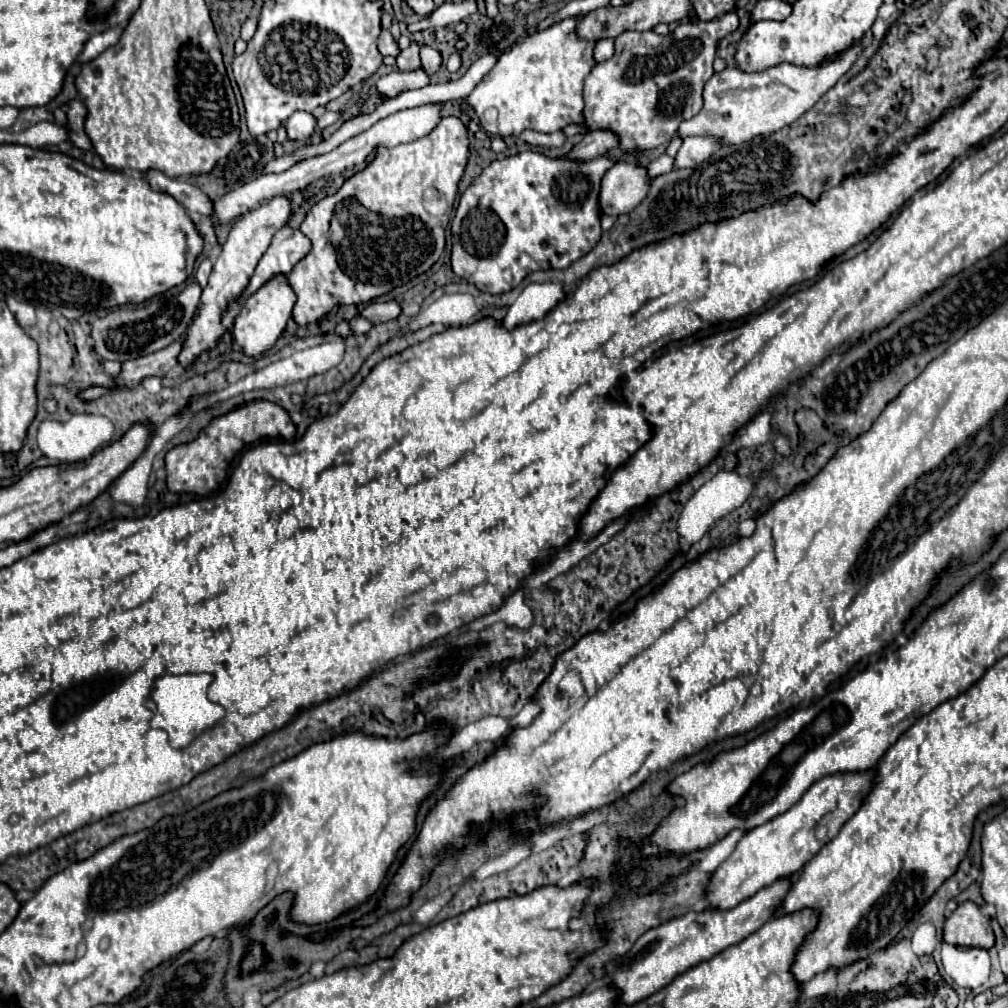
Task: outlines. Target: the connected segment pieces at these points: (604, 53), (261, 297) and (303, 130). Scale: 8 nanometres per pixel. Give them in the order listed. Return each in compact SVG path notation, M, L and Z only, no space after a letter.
M602 39L602 41L598 41L598 43L594 45L594 59L596 59L598 63L610 59L612 53L614 53L614 39Z
M276 275L276 279L270 279L268 283L264 283L264 287L260 287L260 291L256 291L244 299L242 309L236 315L232 335L234 335L234 341L242 347L242 351L250 357L260 355L266 349L270 349L278 341L282 331L286 329L288 319L292 317L292 307L296 303L296 295L286 277L288 275Z
M296 111L290 115L290 119L284 123L286 135L292 141L306 141L316 133L316 117L306 111Z

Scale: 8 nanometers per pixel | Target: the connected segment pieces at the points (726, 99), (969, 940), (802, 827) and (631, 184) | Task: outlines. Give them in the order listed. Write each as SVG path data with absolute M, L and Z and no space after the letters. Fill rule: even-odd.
M850 47L836 59L822 63L820 67L796 67L790 63L776 65L762 73L744 73L738 67L726 67L704 87L702 111L680 125L680 137L714 137L724 145L740 145L752 141L758 135L772 135L782 127L794 123L800 115L814 107L814 103L852 67L862 47Z
M964 901L944 923L944 941L962 947L984 947L994 945L994 933L980 907L972 901Z
M874 769L828 775L814 783L786 813L776 815L776 819L770 819L768 823L762 823L760 827L748 831L736 845L734 853L714 871L710 879L710 907L732 909L740 901L772 885L776 879L798 873L804 863L808 863L808 859L812 859L812 855L816 855L816 851L820 851L820 847L828 843L828 839L832 839L832 835L836 835L836 831L840 831L840 827L856 813L856 807L860 807L860 799L864 799L864 795L872 791L872 775Z
M616 163L600 185L602 215L618 217L632 211L648 193L646 169L636 163Z

